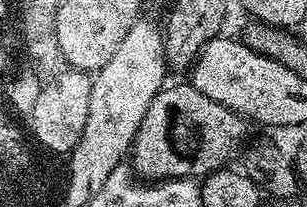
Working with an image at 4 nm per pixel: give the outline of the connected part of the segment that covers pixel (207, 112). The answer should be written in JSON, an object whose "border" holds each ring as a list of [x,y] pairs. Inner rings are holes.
{"border":[[[192,83],[171,85],[160,89],[151,99],[151,107],[147,107],[147,115],[143,115],[143,123],[137,128],[131,150],[134,168],[151,179],[204,179],[232,162],[229,160],[245,141],[246,122],[215,103],[215,99],[207,99]]]}

